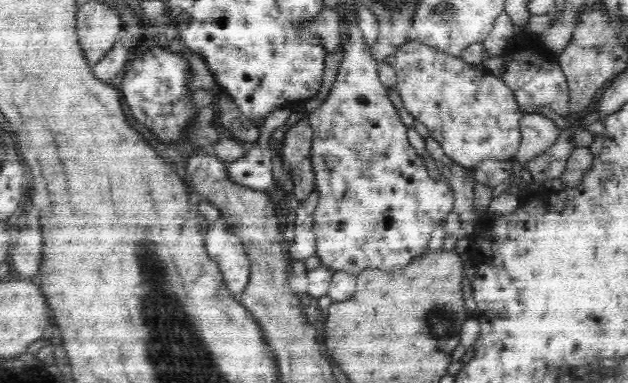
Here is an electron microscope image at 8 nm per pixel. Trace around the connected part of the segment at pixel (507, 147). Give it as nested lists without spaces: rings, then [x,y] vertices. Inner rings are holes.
[[[410,39],[410,42],[396,50],[391,65],[396,71],[397,90],[404,108],[428,128],[431,137],[439,142],[446,156],[453,159],[453,162],[474,169],[486,158],[512,160],[518,152],[521,143],[520,120],[524,112],[519,108],[512,89],[501,77],[486,71],[482,65],[468,64],[458,56],[450,56],[415,39]]]

